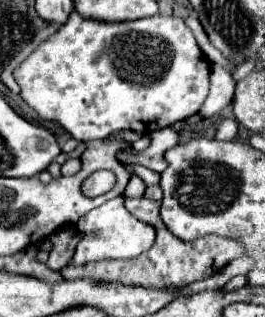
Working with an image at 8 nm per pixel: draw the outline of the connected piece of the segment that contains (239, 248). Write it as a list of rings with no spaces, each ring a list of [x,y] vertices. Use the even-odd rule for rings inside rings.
[[[137,197],[137,199],[125,199],[125,207],[127,207],[129,213],[149,213],[149,217],[145,217],[145,219],[149,219],[149,223],[157,229],[155,245],[149,251],[145,251],[145,253],[141,253],[141,255],[137,255],[129,261],[95,261],[95,263],[85,263],[85,265],[65,265],[65,267],[59,269],[59,273],[65,279],[111,277],[111,281],[126,285],[153,285],[153,287],[185,285],[185,283],[201,281],[201,279],[207,279],[207,277],[219,273],[223,269],[223,265],[227,265],[229,259],[241,257],[245,253],[245,247],[237,239],[227,239],[227,237],[219,237],[219,235],[205,235],[205,237],[195,239],[191,243],[181,241],[161,221],[161,217],[159,217],[161,201]]]

